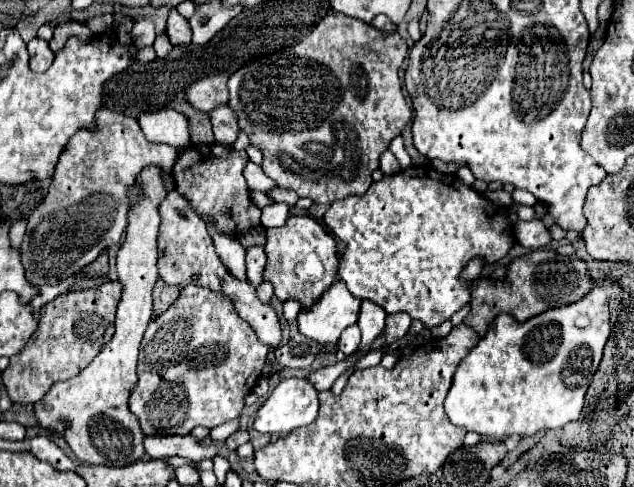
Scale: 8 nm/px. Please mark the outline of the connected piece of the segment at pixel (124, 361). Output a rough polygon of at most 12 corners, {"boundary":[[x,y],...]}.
{"boundary":[[160,167],[116,257],[116,331],[36,417],[88,465],[132,465],[144,433],[128,411],[152,317]]}

